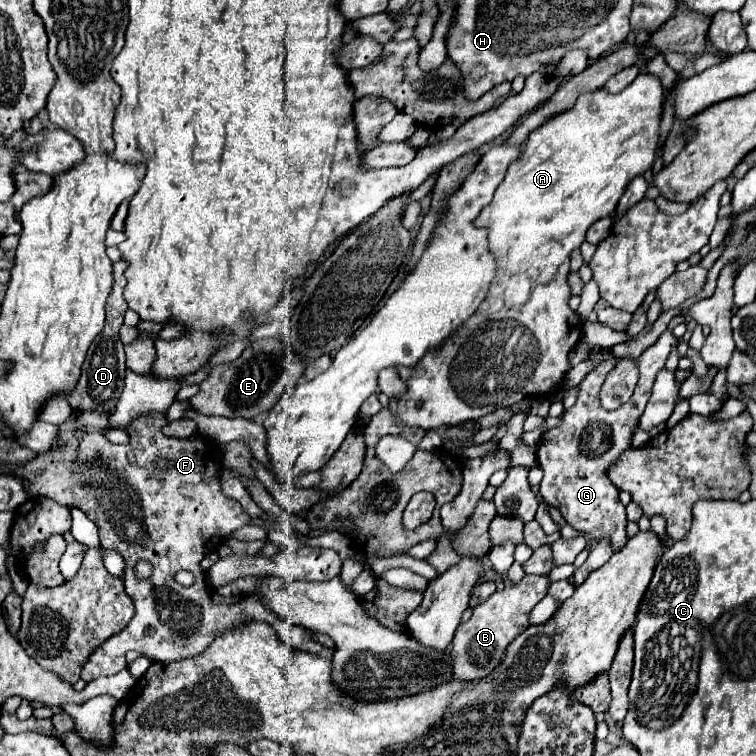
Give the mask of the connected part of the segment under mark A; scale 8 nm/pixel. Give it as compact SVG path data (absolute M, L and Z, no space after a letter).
M638 74L620 94L610 94L604 88L582 94L572 110L550 118L530 134L526 150L510 164L492 202L474 220L474 226L488 232L488 250L496 258L496 276L478 312L436 352L428 352L418 360L414 368L396 368L398 376L406 380L406 392L402 398L390 398L388 408L400 428L434 430L456 426L482 418L496 408L508 408L528 398L528 394L548 394L562 386L560 380L572 368L568 356L582 338L582 320L568 306L570 252L580 248L586 230L598 218L614 214L626 184L652 166L660 136L662 102L662 84L650 74Z

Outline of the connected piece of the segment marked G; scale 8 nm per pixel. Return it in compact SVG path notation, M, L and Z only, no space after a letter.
M668 330L660 336L660 340L654 346L650 346L636 360L638 372L640 372L636 390L632 398L614 412L608 412L600 406L600 386L604 384L606 374L610 372L610 368L614 368L618 360L608 358L602 364L598 364L582 380L578 402L560 418L560 424L556 428L550 428L538 440L536 460L538 460L538 466L544 470L544 478L540 482L540 494L544 496L544 502L554 506L572 528L590 534L594 540L606 538L610 542L612 552L618 552L626 546L628 520L626 520L624 506L618 500L618 488L610 482L606 470L610 464L616 462L616 458L626 448L630 448L632 432L638 426L638 420L646 408L654 378L658 370L664 368L668 354L676 346L678 346L678 340Z

